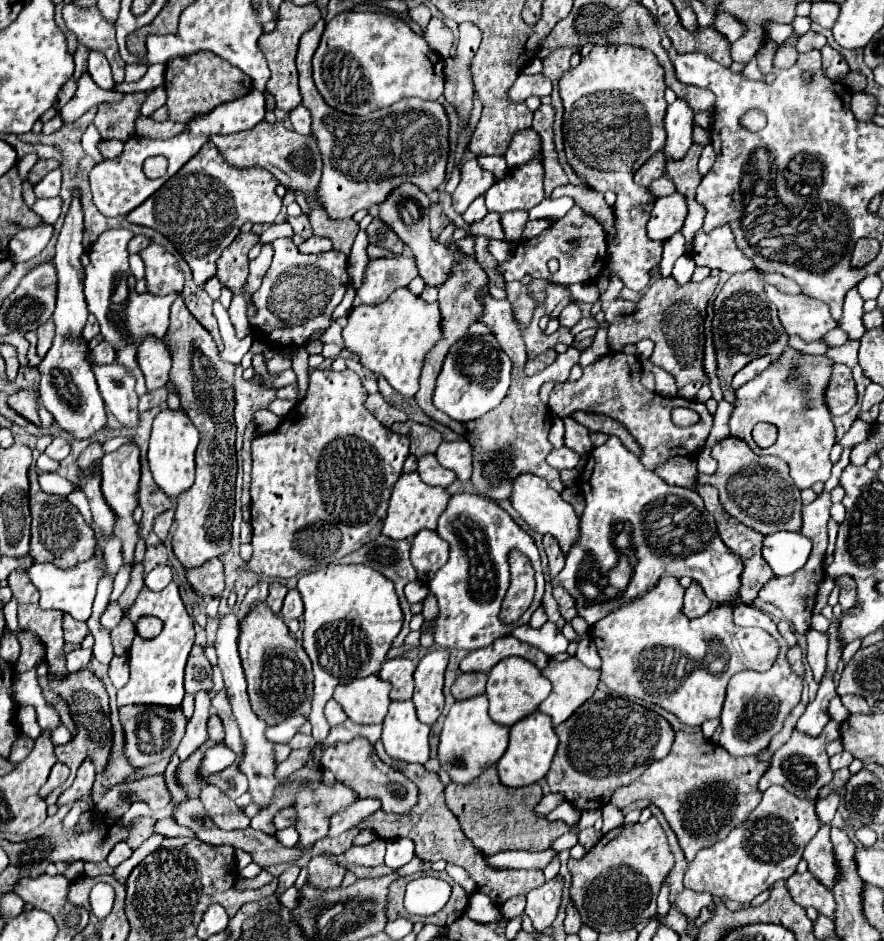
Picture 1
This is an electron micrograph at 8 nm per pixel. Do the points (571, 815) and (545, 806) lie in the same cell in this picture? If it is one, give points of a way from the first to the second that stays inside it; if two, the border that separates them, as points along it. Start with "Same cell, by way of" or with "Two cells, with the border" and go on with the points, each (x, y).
Two cells, with the border (545, 815), (549, 814), (550, 812), (555, 810), (555, 808), (557, 808), (559, 805), (563, 804), (566, 801)

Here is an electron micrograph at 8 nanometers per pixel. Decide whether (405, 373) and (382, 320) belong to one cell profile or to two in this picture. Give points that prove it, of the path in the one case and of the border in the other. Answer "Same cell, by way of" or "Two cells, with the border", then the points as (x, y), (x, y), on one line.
Same cell, by way of (408, 362)

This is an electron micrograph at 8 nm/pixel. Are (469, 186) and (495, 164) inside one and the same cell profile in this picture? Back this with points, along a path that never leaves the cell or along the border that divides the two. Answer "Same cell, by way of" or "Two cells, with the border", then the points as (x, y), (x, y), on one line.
Two cells, with the border (476, 159), (478, 160), (478, 163), (481, 165), (481, 168), (483, 170), (493, 173), (493, 176), (495, 177), (496, 181)

